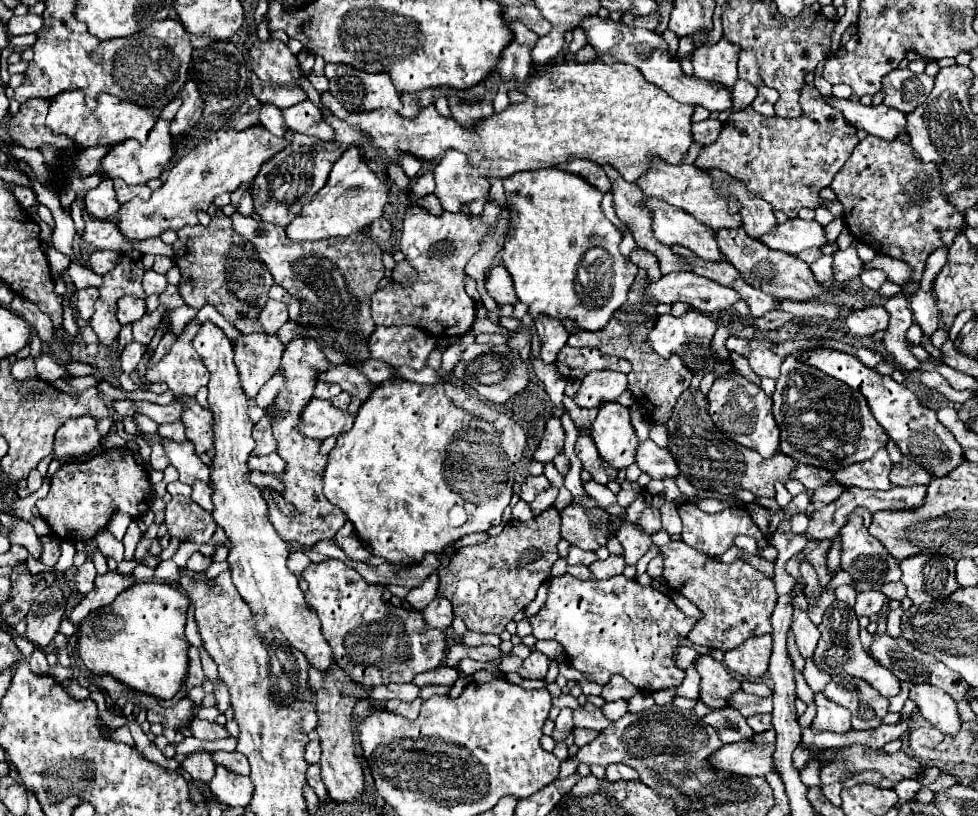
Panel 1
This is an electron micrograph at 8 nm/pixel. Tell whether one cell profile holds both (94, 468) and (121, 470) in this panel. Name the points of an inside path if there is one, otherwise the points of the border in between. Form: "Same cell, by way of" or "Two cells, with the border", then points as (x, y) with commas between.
Same cell, by way of (109, 468)

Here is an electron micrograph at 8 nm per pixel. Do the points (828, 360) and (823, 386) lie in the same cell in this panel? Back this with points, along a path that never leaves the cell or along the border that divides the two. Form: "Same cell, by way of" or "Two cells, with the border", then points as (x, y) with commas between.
Two cells, with the border (799, 356), (805, 363), (820, 369), (823, 373), (828, 373), (830, 378), (838, 379), (846, 383), (851, 389), (856, 389), (867, 400), (871, 413)

